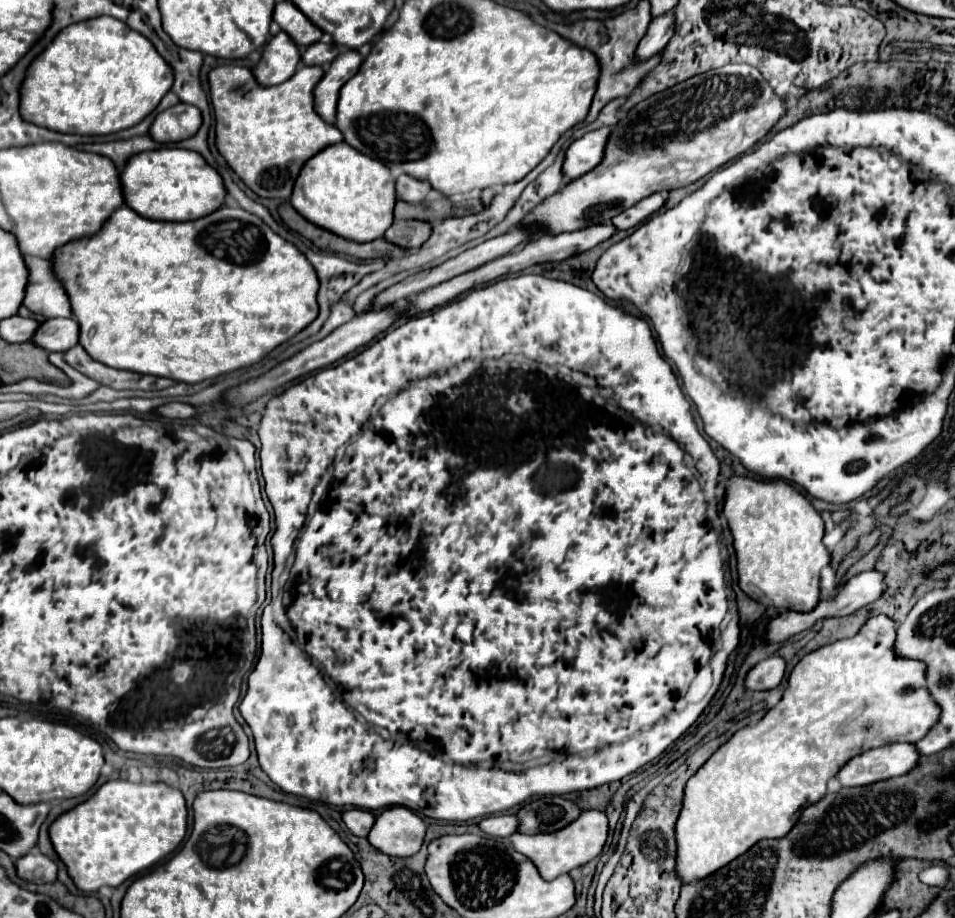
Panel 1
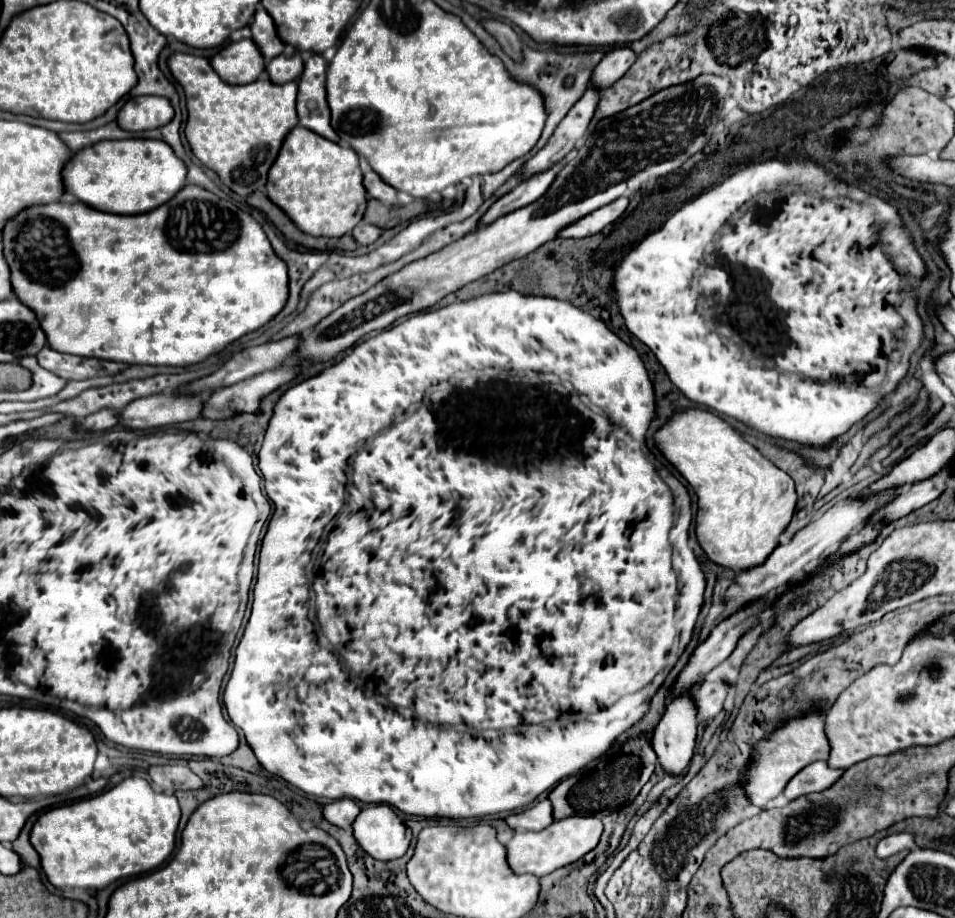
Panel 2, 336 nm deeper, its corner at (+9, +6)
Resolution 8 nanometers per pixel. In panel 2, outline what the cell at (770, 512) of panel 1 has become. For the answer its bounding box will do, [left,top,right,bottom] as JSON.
[655,407,797,569]

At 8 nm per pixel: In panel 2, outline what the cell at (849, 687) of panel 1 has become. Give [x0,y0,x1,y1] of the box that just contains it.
[745,709,829,805]

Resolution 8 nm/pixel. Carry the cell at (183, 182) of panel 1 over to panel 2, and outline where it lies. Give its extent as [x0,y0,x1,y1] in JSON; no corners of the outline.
[63,139,187,213]

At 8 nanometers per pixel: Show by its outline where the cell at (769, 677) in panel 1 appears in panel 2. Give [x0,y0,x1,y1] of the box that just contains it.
[693,679,727,723]

